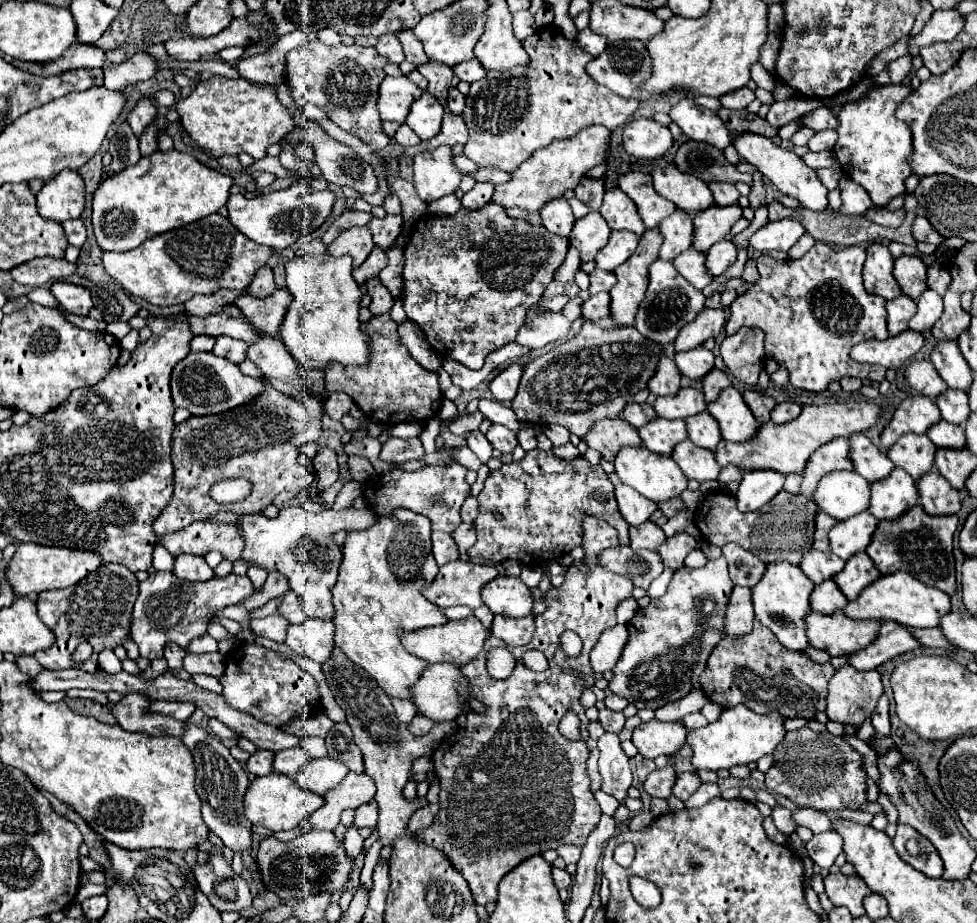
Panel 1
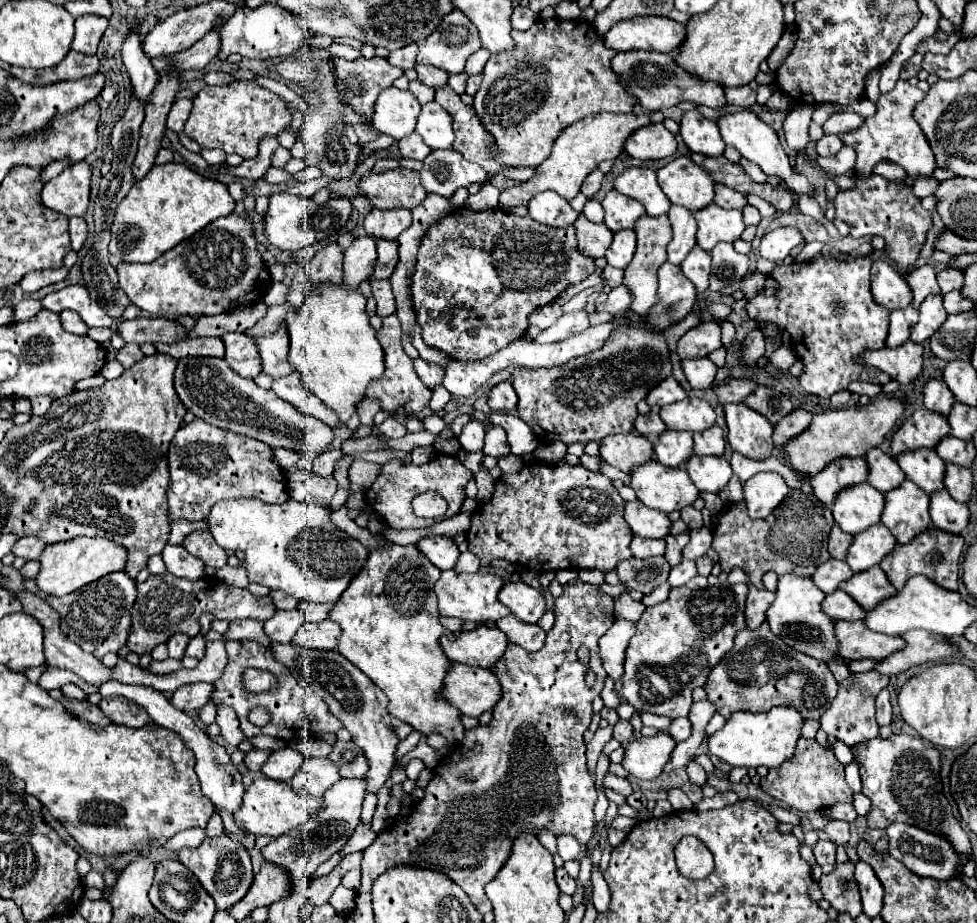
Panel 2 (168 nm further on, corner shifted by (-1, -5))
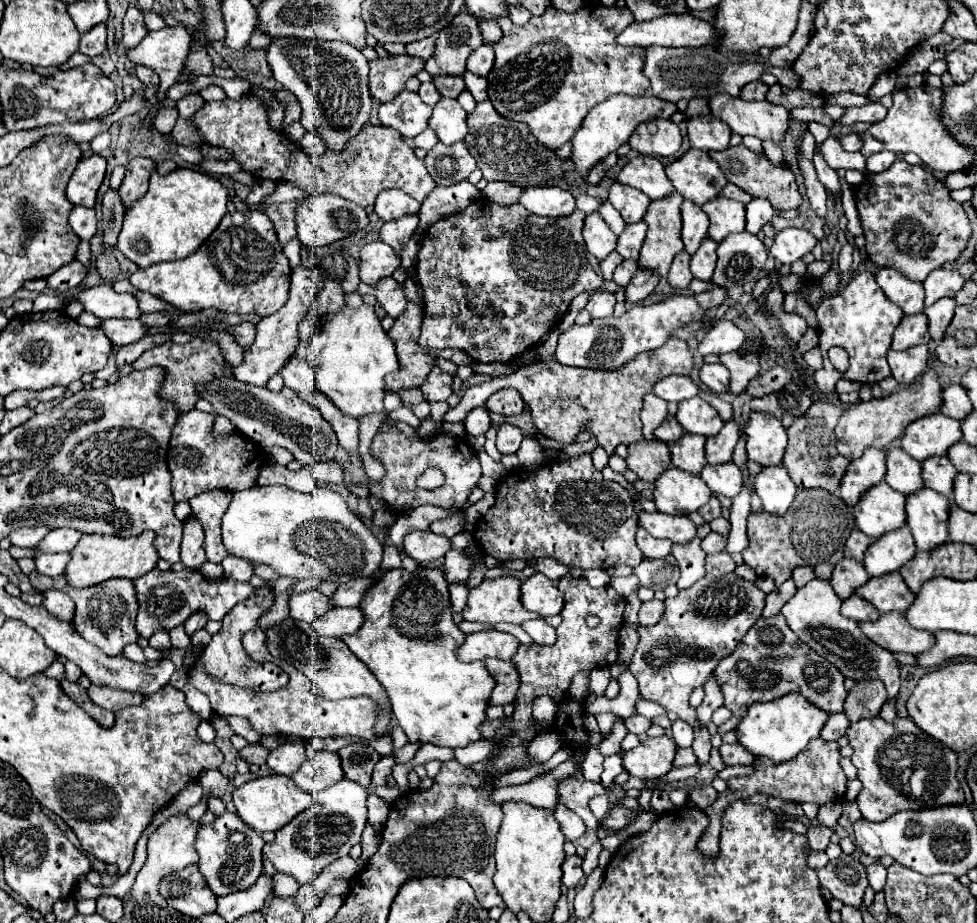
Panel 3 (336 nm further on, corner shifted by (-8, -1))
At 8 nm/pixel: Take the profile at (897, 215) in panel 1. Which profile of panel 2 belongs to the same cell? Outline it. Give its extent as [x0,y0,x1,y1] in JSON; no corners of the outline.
[835,176,933,276]

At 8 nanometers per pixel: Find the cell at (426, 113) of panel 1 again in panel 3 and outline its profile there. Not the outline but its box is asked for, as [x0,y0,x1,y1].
[428,98,468,144]

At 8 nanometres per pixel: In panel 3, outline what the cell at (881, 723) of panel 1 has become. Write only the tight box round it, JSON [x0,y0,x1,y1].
[782,578,900,700]

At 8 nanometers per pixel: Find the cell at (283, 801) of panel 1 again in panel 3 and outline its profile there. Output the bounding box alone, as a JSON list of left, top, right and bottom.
[234,774,314,832]

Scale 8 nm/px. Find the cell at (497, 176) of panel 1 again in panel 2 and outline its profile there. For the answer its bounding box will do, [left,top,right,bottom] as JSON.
[421,148,489,196]

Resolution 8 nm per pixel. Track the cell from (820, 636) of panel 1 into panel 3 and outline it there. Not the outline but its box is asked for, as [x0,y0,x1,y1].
[858,612,934,654]

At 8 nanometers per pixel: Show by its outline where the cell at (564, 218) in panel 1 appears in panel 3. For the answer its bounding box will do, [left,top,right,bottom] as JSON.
[520,186,576,218]

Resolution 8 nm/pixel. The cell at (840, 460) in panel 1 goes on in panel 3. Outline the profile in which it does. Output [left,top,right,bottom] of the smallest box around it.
[840,448,884,506]

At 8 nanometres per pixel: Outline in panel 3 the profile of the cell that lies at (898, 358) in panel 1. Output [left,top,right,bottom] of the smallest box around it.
[888,344,928,384]

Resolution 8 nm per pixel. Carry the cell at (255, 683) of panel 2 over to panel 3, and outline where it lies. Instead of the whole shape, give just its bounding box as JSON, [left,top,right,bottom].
[200,590,288,692]

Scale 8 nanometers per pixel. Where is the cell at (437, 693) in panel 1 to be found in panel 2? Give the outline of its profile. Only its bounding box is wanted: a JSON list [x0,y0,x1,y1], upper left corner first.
[443,664,501,716]

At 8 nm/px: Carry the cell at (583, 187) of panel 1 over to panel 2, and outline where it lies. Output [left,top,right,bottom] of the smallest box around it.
[581,170,603,198]

